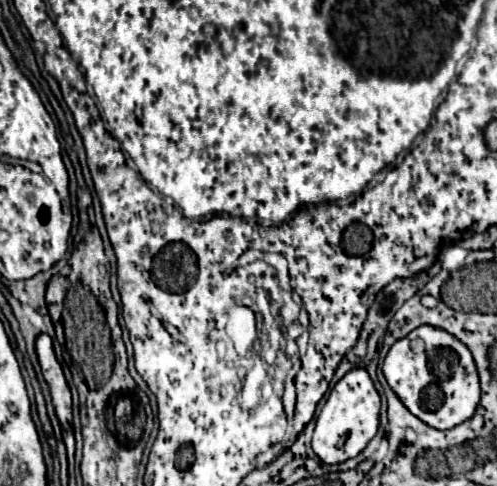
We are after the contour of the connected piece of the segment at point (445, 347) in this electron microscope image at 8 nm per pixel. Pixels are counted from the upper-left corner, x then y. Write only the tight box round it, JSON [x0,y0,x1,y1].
[383,325,479,429]

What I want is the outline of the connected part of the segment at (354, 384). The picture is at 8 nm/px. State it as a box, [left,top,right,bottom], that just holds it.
[313,369,381,465]

